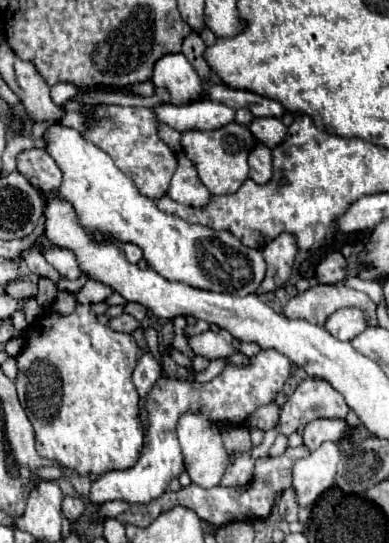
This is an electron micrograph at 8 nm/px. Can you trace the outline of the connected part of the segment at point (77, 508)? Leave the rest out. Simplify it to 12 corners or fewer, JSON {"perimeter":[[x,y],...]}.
{"perimeter":[[66,496],[62,514],[78,520],[84,514],[84,502],[76,496]]}

